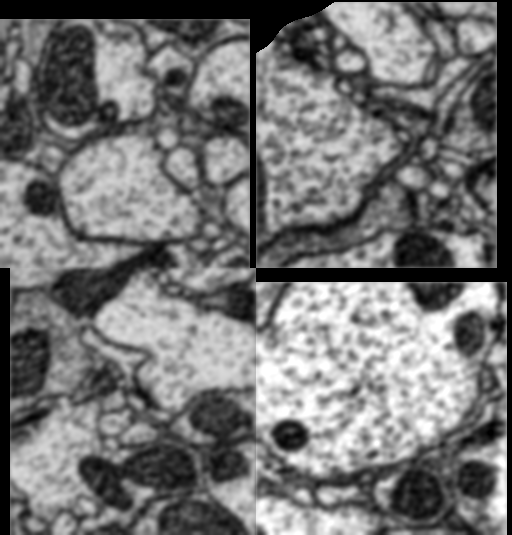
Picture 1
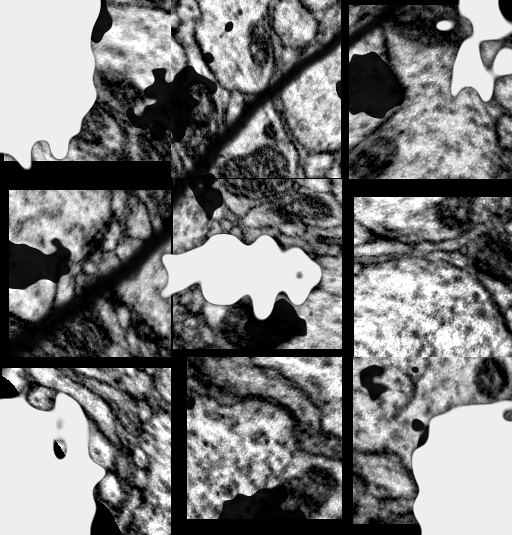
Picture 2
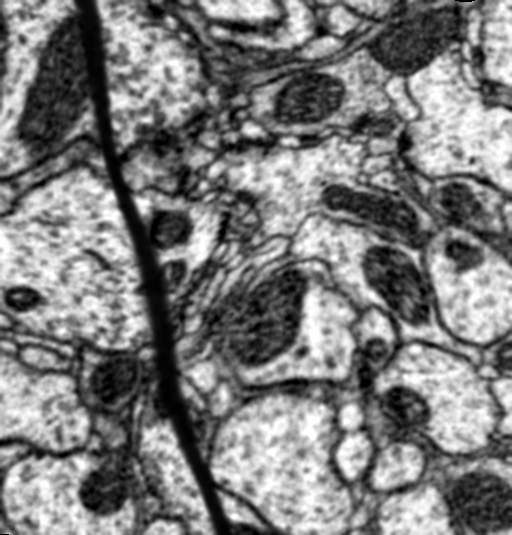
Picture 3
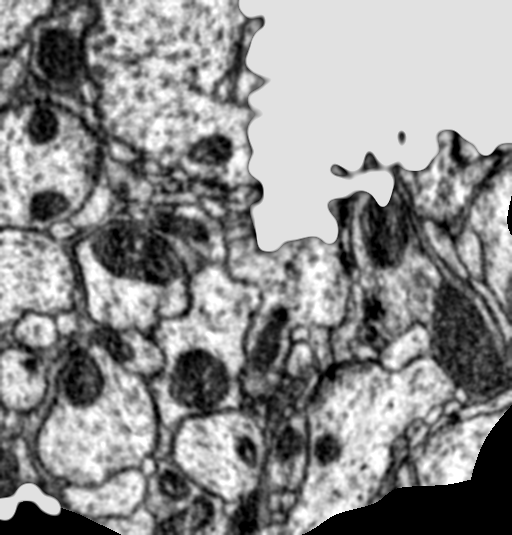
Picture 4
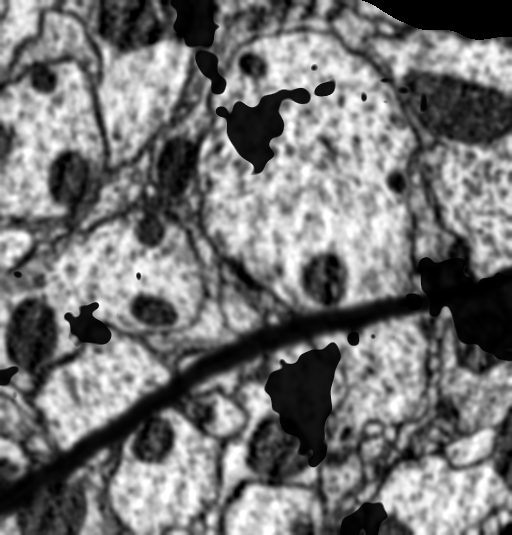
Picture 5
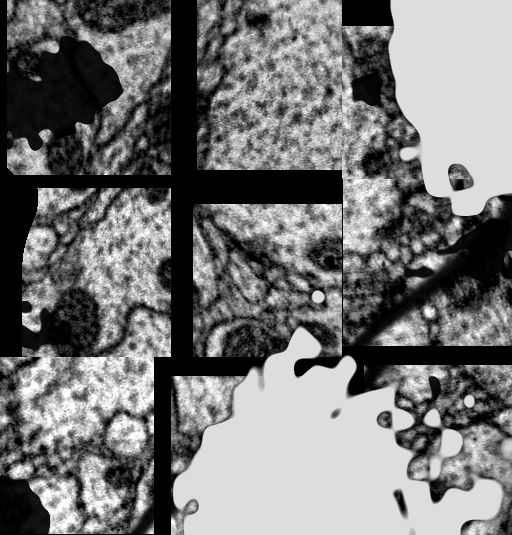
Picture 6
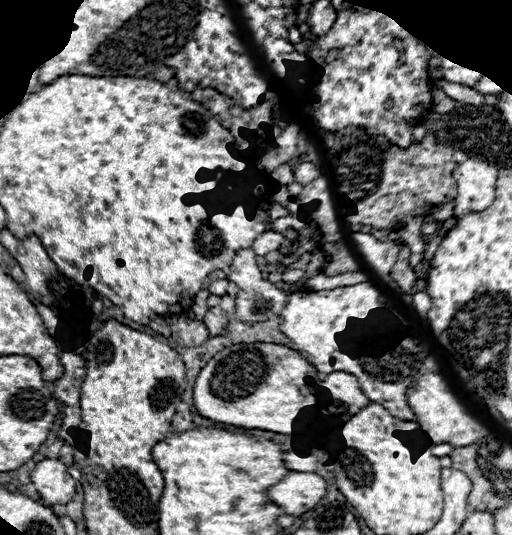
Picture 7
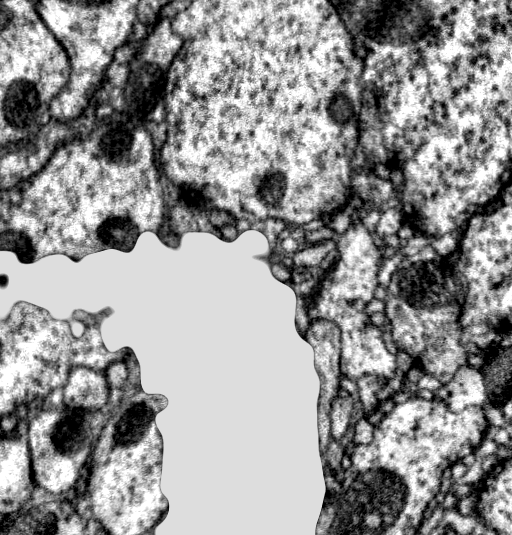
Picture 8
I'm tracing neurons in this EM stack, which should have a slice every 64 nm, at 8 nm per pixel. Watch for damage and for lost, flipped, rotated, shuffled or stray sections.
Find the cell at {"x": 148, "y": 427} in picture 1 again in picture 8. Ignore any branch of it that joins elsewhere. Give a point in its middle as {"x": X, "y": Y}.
{"x": 342, "y": 410}

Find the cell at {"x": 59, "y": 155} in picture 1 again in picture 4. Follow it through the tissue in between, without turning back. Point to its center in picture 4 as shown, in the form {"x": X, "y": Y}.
{"x": 61, "y": 230}

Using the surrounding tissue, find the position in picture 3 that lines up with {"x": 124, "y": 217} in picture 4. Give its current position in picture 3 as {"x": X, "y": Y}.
{"x": 213, "y": 339}

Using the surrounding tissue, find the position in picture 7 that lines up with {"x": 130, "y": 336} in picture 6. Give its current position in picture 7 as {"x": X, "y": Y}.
{"x": 169, "y": 470}

